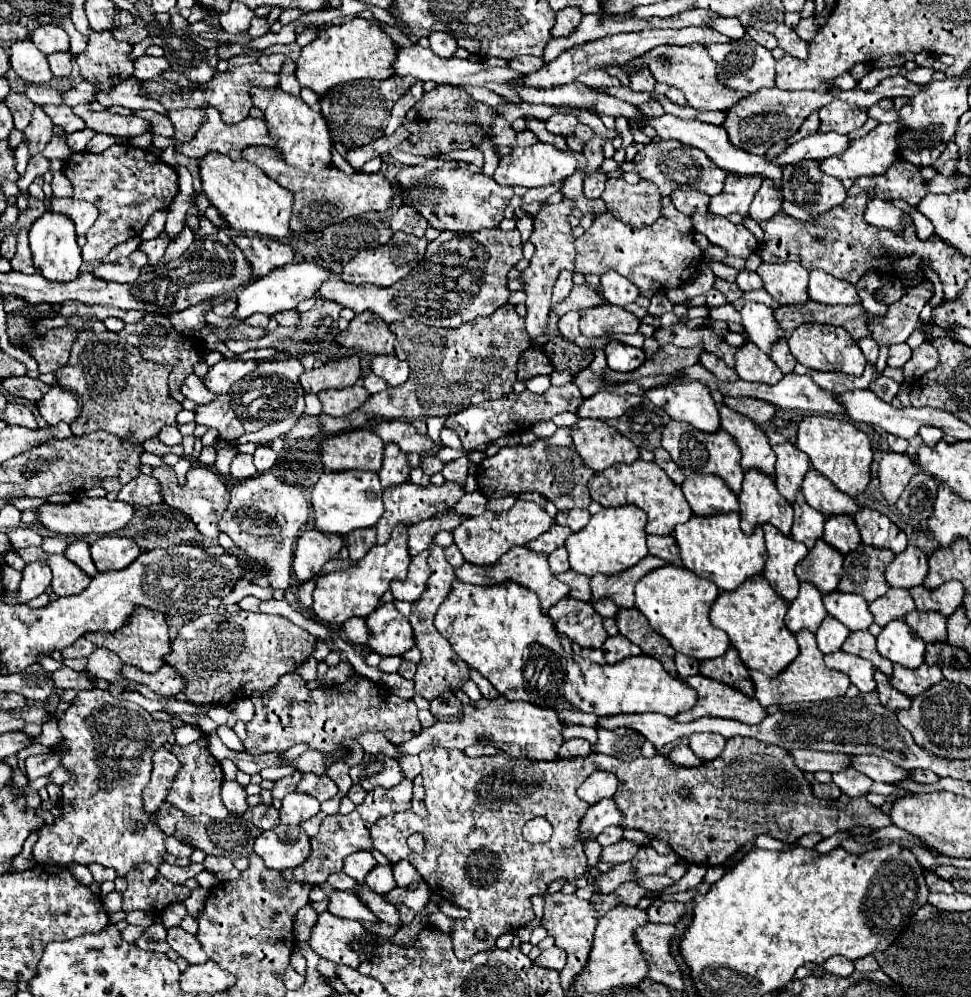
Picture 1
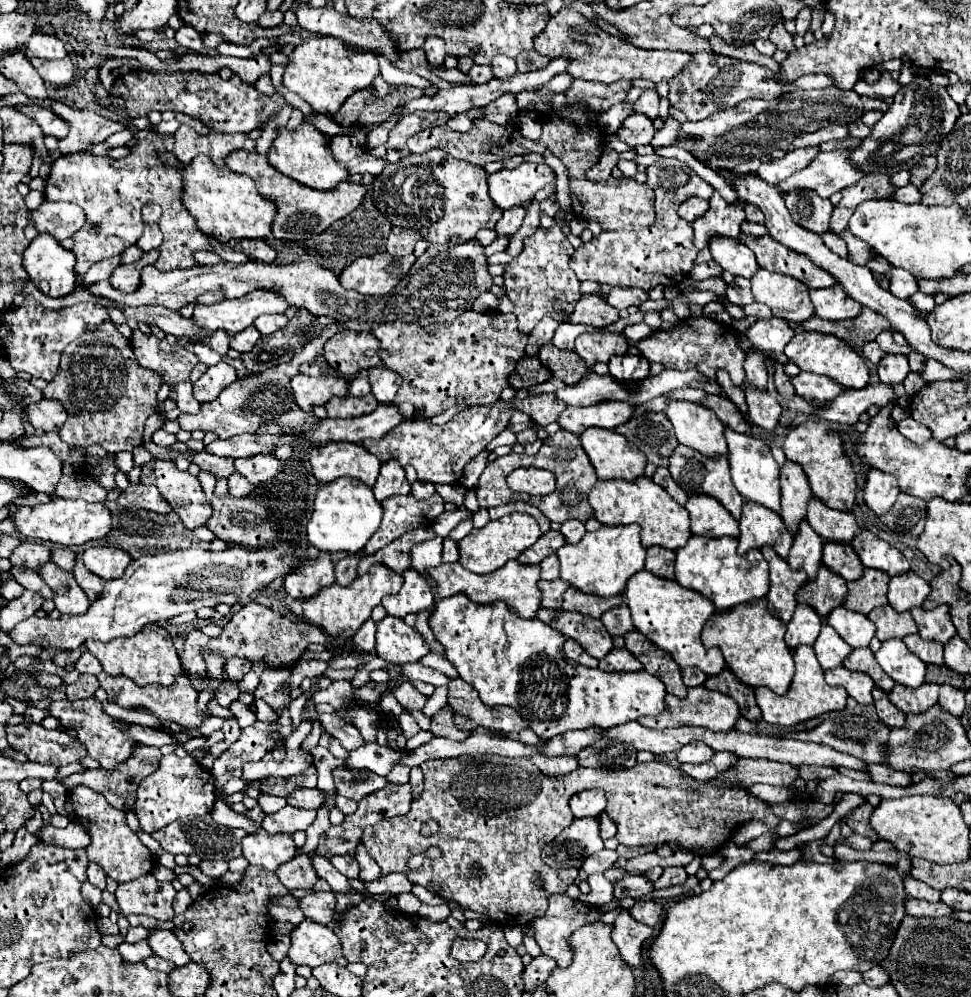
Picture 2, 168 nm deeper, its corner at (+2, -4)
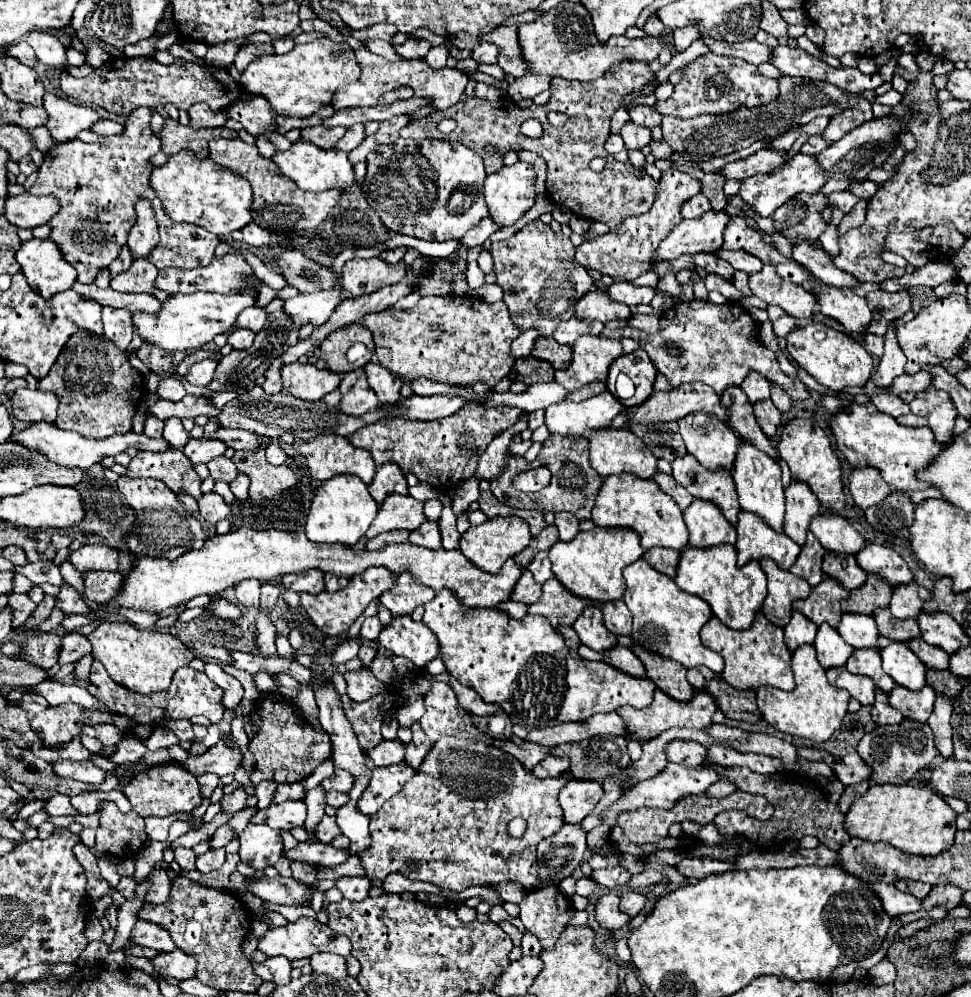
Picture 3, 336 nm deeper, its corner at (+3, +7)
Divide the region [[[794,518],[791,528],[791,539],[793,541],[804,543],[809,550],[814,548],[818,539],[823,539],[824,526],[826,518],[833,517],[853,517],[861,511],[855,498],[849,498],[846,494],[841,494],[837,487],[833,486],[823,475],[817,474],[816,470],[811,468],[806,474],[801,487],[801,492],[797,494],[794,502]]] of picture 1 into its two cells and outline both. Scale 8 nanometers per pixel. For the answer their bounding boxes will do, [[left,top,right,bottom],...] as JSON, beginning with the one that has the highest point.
[[801,468,861,518],[789,492,826,550]]

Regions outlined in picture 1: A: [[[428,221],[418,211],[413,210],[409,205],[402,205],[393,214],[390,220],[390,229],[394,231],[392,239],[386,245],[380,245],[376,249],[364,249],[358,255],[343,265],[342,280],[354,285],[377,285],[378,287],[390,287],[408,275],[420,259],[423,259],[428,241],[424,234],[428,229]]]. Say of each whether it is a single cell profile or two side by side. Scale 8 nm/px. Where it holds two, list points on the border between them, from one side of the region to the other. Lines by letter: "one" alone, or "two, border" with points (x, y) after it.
A: two, border (395, 232), (400, 231), (424, 237)

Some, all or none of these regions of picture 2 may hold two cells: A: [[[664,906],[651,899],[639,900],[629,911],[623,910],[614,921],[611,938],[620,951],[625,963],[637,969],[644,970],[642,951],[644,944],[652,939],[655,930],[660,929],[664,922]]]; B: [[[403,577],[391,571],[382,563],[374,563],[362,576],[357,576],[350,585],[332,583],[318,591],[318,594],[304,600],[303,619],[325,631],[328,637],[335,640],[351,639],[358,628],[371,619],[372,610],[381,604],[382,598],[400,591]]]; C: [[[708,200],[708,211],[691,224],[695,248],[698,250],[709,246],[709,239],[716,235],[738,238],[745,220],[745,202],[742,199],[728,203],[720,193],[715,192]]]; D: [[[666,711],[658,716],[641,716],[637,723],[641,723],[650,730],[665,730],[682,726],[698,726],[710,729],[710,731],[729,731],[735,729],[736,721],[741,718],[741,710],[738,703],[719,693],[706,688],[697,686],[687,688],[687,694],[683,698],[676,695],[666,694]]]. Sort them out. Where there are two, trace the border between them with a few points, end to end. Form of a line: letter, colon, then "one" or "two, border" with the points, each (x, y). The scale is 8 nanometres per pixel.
A: two, border (629, 911), (636, 920), (655, 929)
B: one
C: one
D: one

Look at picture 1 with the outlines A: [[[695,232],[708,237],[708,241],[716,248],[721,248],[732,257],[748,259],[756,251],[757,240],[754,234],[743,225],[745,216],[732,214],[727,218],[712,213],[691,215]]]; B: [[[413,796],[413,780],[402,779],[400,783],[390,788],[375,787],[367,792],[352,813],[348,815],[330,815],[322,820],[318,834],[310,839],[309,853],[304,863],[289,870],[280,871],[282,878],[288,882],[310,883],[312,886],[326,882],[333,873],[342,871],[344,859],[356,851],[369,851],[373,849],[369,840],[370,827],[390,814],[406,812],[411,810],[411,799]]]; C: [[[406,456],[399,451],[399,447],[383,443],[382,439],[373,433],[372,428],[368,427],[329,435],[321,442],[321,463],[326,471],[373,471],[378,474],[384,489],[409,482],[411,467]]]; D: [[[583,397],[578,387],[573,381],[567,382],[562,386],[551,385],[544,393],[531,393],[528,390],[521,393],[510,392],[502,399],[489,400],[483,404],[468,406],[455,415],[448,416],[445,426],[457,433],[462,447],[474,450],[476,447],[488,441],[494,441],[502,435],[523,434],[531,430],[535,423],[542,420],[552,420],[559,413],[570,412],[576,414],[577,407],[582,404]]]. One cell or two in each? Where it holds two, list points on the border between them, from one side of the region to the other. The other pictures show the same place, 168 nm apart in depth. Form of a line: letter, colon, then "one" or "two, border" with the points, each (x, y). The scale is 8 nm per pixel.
A: one
B: one
C: two, border (385, 444), (382, 459), (378, 473)
D: one

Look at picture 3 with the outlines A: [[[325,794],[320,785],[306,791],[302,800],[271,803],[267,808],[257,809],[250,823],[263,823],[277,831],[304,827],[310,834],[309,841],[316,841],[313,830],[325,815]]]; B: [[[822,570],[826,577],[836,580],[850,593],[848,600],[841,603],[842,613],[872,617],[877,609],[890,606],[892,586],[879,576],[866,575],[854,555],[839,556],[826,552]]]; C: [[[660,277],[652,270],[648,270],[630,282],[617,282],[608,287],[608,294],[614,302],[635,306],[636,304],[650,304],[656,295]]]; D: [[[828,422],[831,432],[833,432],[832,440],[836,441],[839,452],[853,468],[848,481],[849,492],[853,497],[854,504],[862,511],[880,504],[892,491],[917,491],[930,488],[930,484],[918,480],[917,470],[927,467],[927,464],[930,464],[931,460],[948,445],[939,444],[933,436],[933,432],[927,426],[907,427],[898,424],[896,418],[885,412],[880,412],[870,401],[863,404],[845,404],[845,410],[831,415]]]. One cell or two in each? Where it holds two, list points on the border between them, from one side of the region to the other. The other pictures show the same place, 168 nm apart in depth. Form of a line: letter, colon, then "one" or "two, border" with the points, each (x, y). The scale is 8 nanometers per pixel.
A: two, border (304, 799), (306, 808), (304, 826)
B: two, border (867, 575), (859, 587), (849, 592)
C: two, border (629, 282), (636, 285), (648, 285), (656, 290)
D: two, border (853, 469), (862, 466), (874, 467), (892, 490)

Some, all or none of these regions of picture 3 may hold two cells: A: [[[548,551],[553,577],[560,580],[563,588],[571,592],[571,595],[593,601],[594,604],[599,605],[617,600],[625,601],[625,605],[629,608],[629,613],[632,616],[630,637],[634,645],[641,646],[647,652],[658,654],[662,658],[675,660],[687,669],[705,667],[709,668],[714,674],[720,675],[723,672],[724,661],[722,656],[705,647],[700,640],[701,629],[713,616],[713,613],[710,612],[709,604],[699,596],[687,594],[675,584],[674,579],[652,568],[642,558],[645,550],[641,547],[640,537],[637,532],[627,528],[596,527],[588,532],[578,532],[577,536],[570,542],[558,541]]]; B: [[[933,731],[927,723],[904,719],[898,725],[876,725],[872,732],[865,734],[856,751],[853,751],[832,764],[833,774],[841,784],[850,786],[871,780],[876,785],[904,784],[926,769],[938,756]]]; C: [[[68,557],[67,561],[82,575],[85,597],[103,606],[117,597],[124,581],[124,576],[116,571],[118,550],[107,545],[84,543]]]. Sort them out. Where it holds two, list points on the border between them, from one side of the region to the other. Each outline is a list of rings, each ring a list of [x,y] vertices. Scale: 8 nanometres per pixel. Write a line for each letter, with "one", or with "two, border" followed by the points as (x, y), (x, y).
A: two, border (641, 557), (629, 563), (622, 570), (625, 582), (622, 599)
B: two, border (856, 750), (856, 753), (871, 768), (871, 772), (868, 775), (869, 779)
C: two, border (115, 571), (91, 570), (86, 571), (82, 575)

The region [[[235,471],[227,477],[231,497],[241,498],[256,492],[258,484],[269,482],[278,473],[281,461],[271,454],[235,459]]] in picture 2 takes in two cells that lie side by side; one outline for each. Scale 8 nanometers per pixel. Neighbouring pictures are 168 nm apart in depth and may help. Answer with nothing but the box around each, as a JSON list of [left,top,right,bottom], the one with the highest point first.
[[235,454,281,484],[227,471,257,498]]

